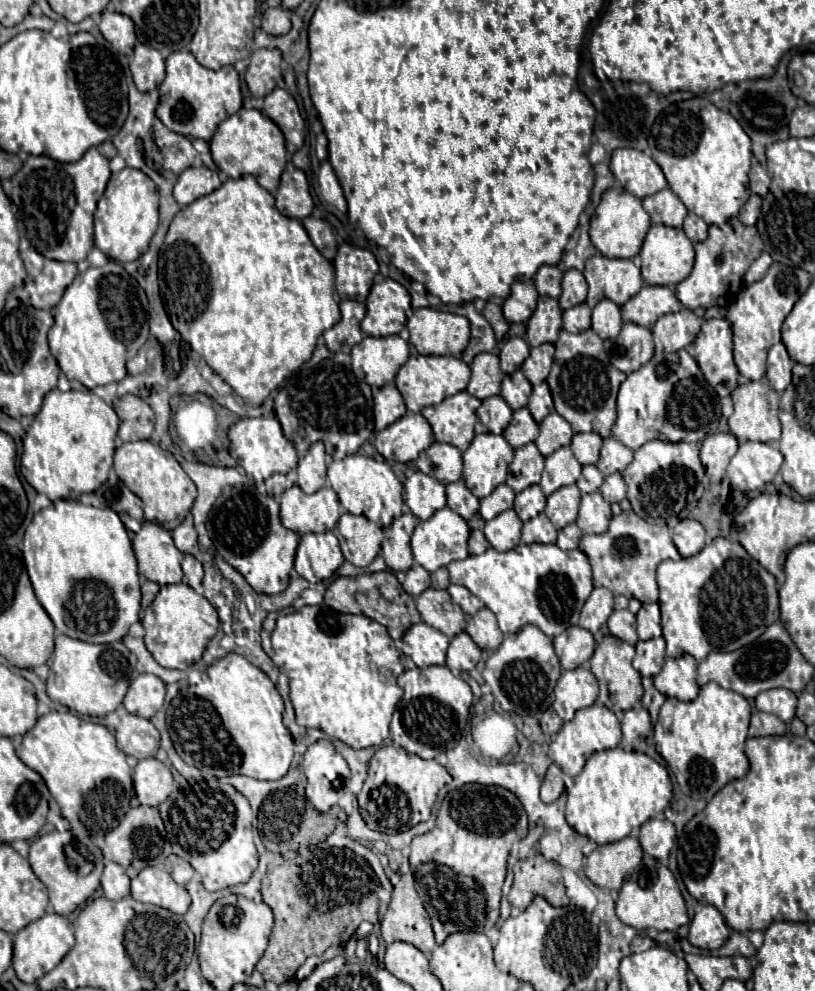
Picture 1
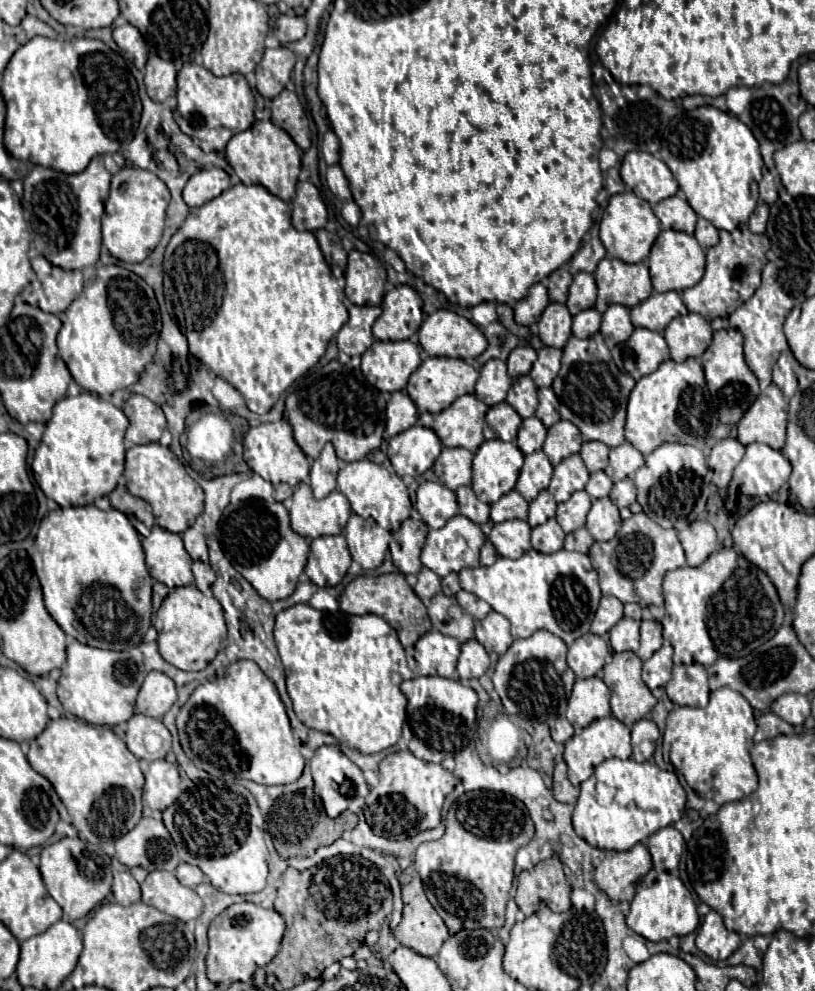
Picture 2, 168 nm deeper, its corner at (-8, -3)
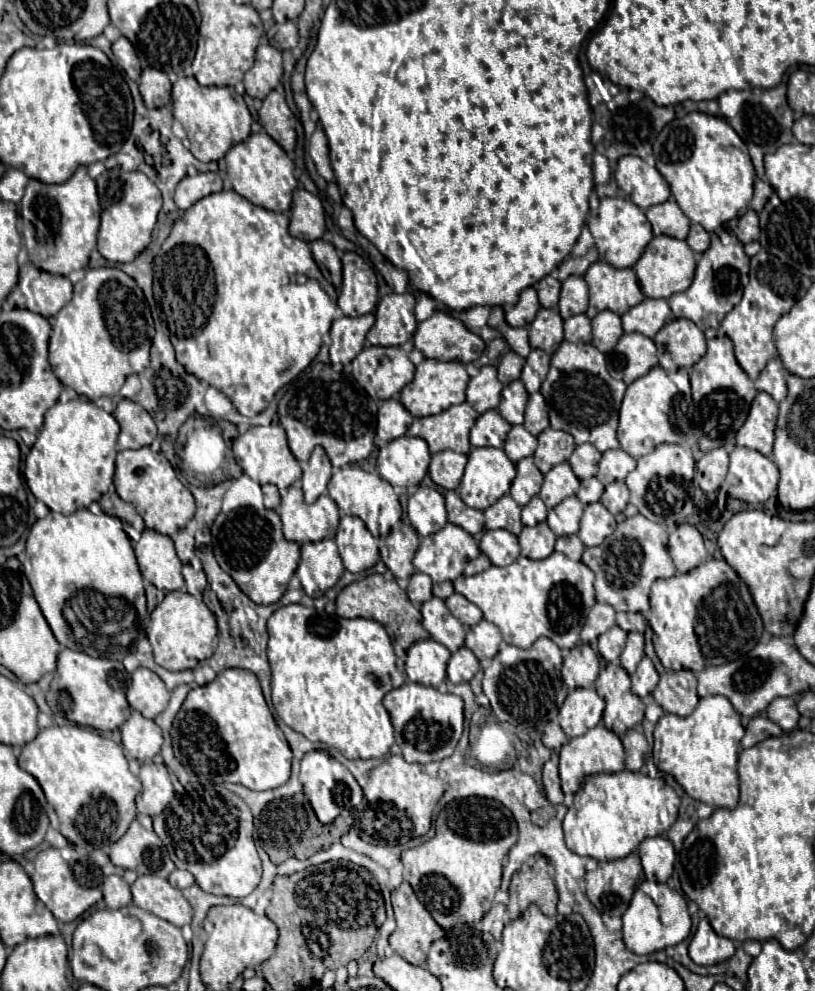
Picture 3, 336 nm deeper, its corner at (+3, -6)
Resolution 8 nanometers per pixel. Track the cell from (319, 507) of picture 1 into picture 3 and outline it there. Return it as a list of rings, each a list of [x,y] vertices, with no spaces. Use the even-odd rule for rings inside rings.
[[[296,482],[282,496],[280,518],[284,524],[284,536],[292,542],[306,544],[334,538],[340,514],[336,502],[328,494],[322,494],[314,504],[306,504],[302,498],[302,486]]]

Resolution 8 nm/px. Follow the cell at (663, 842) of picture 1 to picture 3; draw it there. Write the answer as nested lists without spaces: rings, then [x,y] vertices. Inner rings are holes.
[[[652,836],[646,838],[640,848],[640,858],[642,858],[642,868],[646,880],[654,882],[666,882],[674,870],[674,846],[668,838],[664,836]]]

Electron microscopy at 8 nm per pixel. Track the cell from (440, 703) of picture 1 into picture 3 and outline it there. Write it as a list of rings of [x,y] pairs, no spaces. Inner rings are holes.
[[[402,684],[384,696],[384,706],[390,712],[396,742],[402,748],[406,762],[428,764],[434,760],[444,760],[454,754],[454,748],[462,736],[464,726],[464,700],[450,692],[440,692],[424,684]]]

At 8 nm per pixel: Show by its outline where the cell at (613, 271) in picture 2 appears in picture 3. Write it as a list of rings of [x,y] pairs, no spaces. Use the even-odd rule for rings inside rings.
[[[598,260],[586,270],[584,280],[589,288],[588,318],[594,318],[602,310],[624,314],[644,300],[632,268],[614,268],[608,262]]]

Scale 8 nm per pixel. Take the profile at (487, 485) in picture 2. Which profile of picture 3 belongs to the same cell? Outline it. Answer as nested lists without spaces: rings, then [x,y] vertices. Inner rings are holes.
[[[472,448],[468,452],[468,464],[466,464],[458,494],[470,508],[486,510],[500,496],[508,494],[514,476],[516,476],[514,462],[506,456],[506,452],[502,448]]]

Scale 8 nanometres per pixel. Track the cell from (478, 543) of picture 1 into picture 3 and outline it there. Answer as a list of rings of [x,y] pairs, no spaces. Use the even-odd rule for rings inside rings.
[[[480,554],[478,558],[474,558],[474,560],[470,560],[470,562],[468,562],[468,566],[466,566],[464,574],[466,574],[466,576],[472,576],[472,574],[478,574],[478,572],[486,570],[488,566],[490,566],[490,560],[488,560],[484,554]]]

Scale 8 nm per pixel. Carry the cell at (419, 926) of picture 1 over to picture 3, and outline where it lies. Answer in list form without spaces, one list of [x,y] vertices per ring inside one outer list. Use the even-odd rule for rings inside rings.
[[[402,882],[394,892],[392,892],[392,906],[394,906],[394,916],[396,916],[396,930],[390,934],[390,946],[396,954],[400,954],[404,960],[408,960],[410,964],[422,966],[426,962],[428,950],[432,946],[432,942],[440,940],[444,936],[444,930],[434,922],[434,918],[430,918],[428,910],[418,902],[414,890],[410,888],[408,882]]]

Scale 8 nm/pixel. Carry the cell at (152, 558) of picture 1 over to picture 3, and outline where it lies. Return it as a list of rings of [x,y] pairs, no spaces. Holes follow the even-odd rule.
[[[144,528],[142,538],[134,544],[138,566],[142,576],[156,588],[172,592],[184,588],[182,562],[174,552],[174,542],[156,532]]]

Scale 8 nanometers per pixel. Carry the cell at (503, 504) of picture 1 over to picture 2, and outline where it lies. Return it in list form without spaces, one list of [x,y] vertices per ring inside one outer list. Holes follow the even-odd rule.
[[[513,489],[507,495],[503,495],[497,503],[491,505],[491,521],[493,523],[503,523],[509,519],[527,519],[529,505],[527,501]]]

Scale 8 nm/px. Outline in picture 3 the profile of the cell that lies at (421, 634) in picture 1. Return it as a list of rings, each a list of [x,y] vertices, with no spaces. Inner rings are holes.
[[[418,640],[408,648],[405,672],[412,682],[438,688],[446,680],[450,652],[436,640]]]

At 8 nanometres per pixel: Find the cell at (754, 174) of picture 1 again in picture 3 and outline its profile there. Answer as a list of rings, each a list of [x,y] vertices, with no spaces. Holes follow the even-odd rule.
[[[758,178],[758,180],[754,182],[754,198],[752,198],[750,206],[752,206],[756,212],[760,212],[760,210],[762,210],[768,202],[771,195],[772,187],[770,184],[766,184],[766,182],[763,182],[760,178]]]

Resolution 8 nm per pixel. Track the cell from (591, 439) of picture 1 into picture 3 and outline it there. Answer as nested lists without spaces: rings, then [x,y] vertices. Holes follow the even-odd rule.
[[[580,444],[576,446],[576,450],[570,456],[570,466],[574,470],[574,474],[580,480],[592,478],[598,472],[598,458],[602,458],[602,454],[592,446],[592,444]]]

